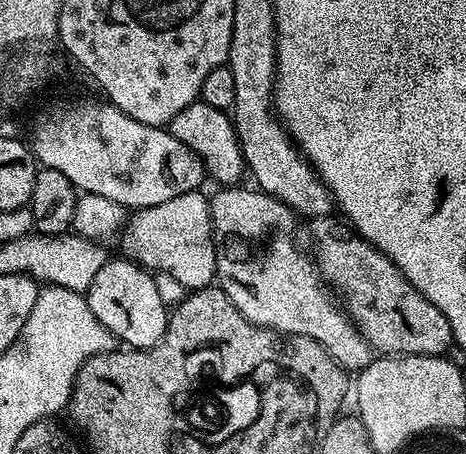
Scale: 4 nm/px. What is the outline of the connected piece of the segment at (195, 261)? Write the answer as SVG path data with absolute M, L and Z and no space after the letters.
M202 190L181 193L173 201L138 208L122 232L122 254L152 273L164 271L188 292L212 286L215 277L215 236L211 233L211 204Z

